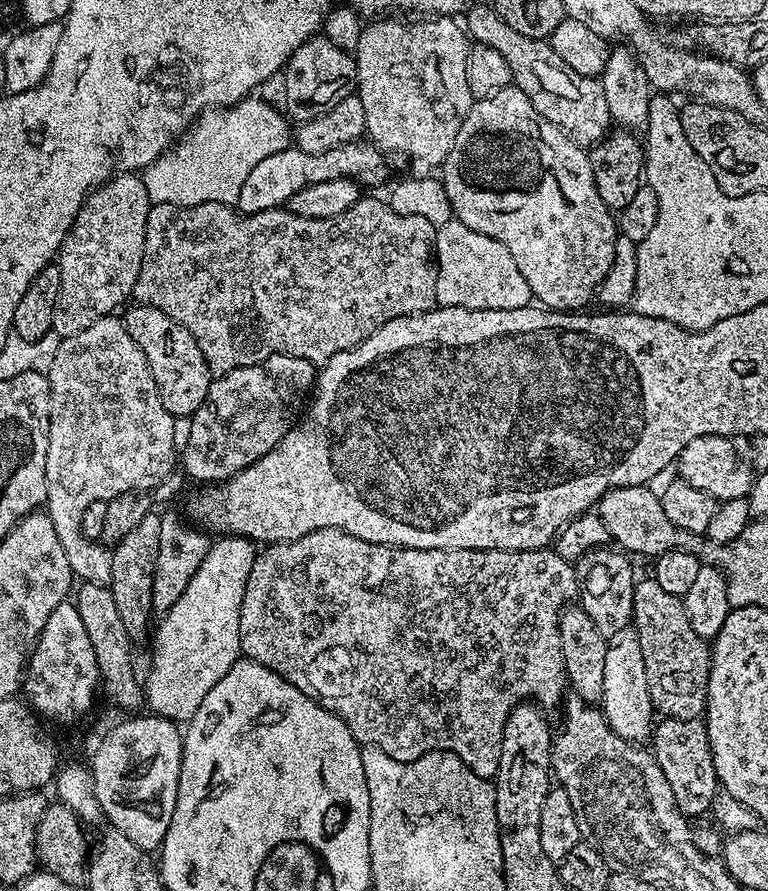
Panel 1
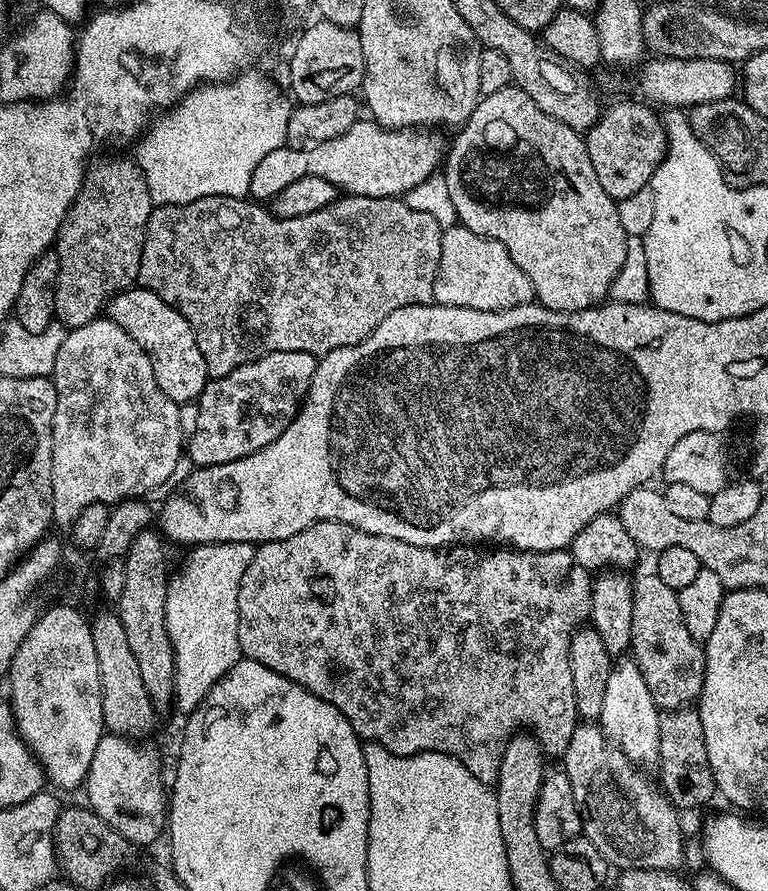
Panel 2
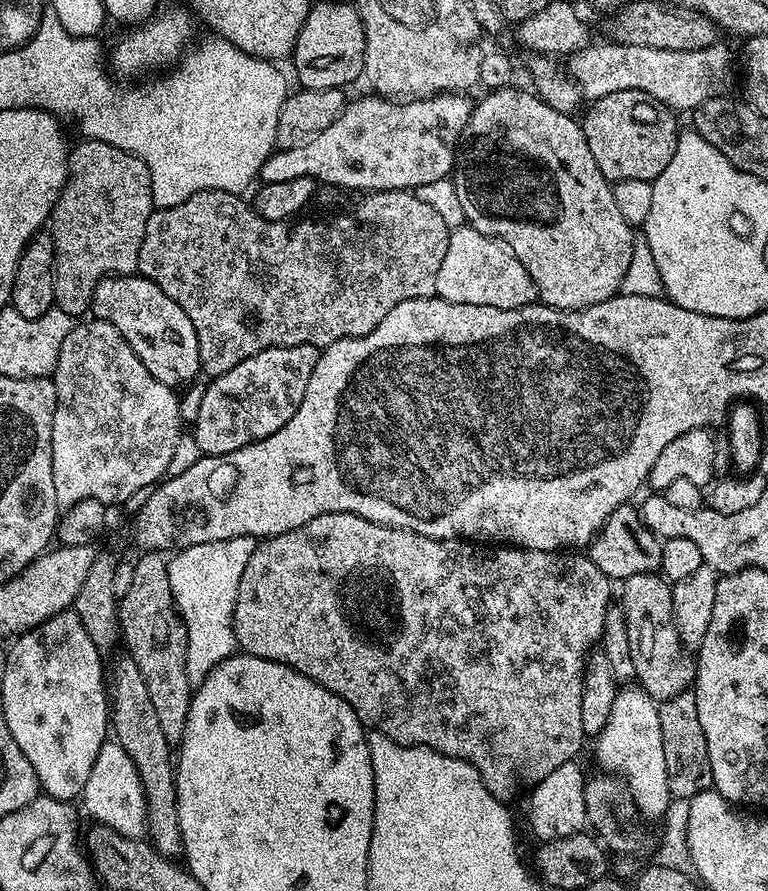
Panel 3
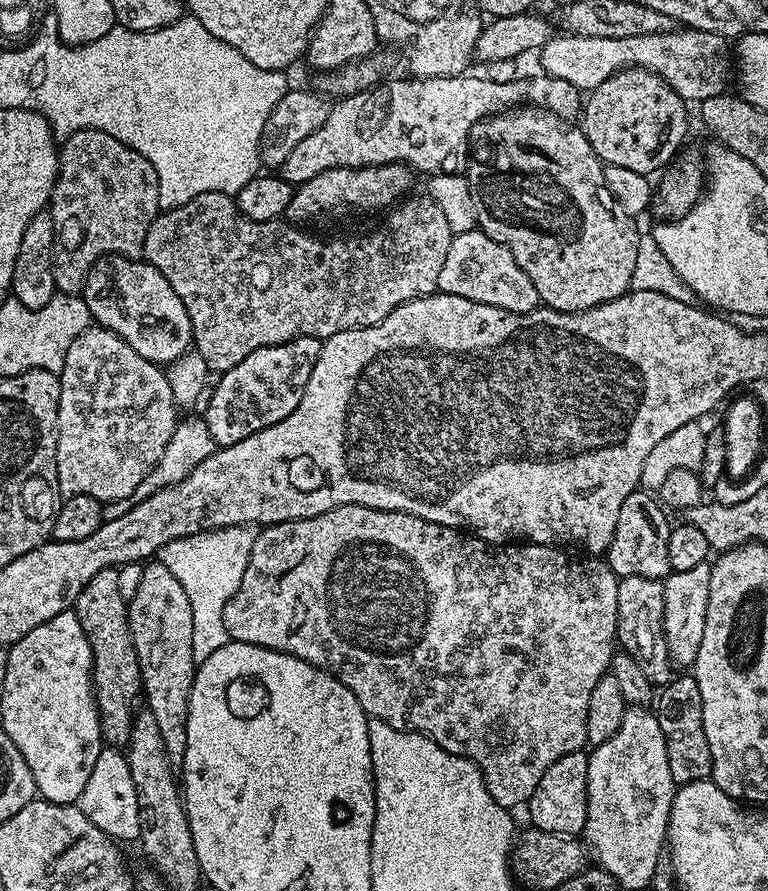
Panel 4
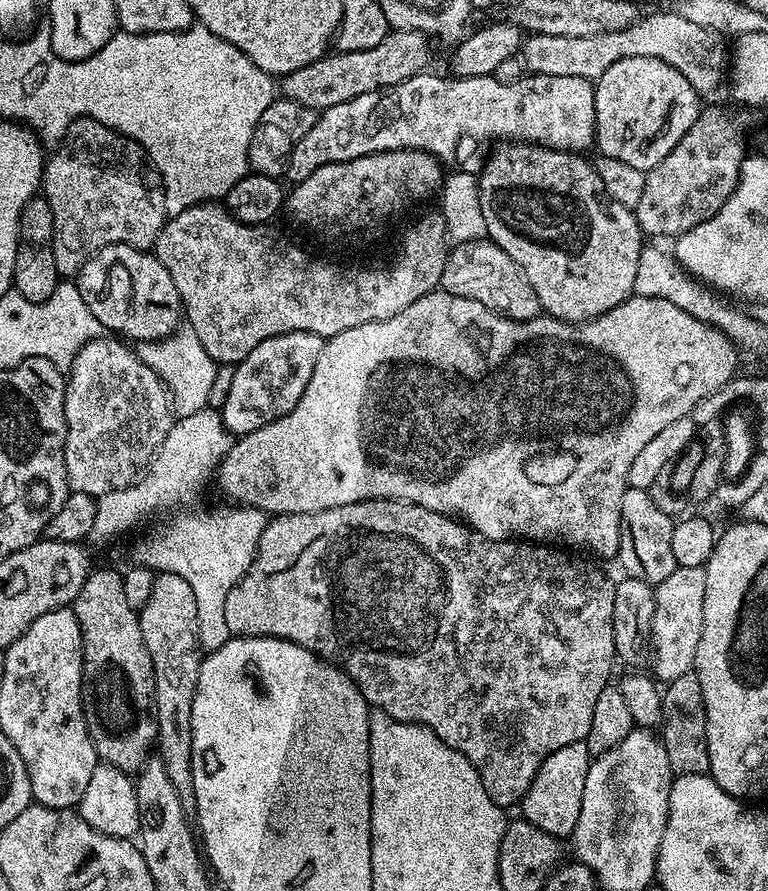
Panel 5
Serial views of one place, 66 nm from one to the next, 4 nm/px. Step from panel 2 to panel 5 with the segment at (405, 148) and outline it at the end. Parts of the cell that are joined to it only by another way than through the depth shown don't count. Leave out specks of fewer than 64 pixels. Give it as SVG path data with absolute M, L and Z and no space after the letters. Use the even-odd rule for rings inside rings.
M425 70L389 88L358 94L358 98L350 98L350 102L338 102L338 106L323 109L317 115L314 126L310 126L306 138L292 147L287 179L292 182L305 180L314 174L314 170L334 162L350 162L375 152L397 152L403 148L427 152L429 157L445 165L456 163L457 169L479 173L486 163L484 143L487 140L543 144L546 148L562 148L577 154L583 153L583 148L593 147L596 138L596 85L591 80L566 74L525 74L518 82L507 84L498 82L495 75L453 78L448 74L431 76L430 73Z

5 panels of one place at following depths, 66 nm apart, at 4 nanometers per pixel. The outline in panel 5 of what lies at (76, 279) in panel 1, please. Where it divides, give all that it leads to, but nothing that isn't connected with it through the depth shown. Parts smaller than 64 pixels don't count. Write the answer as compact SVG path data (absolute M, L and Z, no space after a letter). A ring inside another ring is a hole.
M82 119L75 120L66 130L66 134L61 138L60 143L51 149L50 155L44 161L44 179L42 181L42 195L45 202L50 206L50 214L54 214L54 266L56 275L60 278L72 278L79 272L83 264L88 261L95 252L102 250L106 246L115 244L125 244L145 250L151 249L155 245L158 234L162 230L166 219L166 198L164 197L164 184L160 180L155 168L152 167L147 156L144 155L144 149L128 136L122 136L119 132L110 130L102 126L102 122L97 120Z

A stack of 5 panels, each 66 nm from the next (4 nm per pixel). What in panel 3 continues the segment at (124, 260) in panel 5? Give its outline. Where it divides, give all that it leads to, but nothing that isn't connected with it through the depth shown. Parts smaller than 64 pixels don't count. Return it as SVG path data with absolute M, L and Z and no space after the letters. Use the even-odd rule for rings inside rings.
M105 276L92 292L91 315L105 320L138 354L142 366L150 370L158 382L169 388L179 389L179 384L188 384L201 375L198 334L194 334L194 322L186 318L186 310L167 296L154 281L145 276Z

